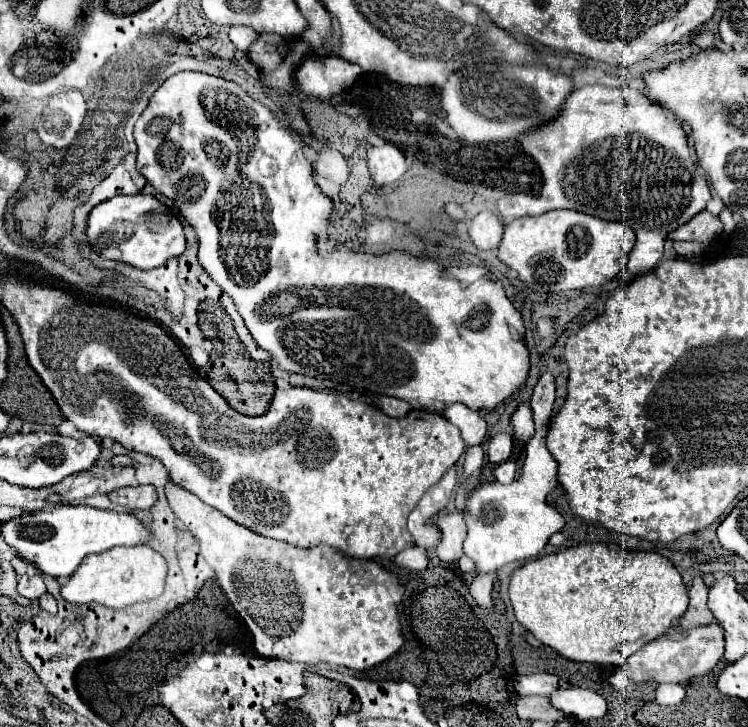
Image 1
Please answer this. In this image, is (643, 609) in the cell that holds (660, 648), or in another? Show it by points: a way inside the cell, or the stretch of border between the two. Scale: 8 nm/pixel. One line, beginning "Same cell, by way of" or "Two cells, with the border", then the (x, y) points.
Two cells, with the border (627, 663), (628, 658), (633, 653), (639, 651), (641, 647), (644, 647), (652, 640), (658, 639), (661, 635), (665, 635), (669, 629), (677, 627)

